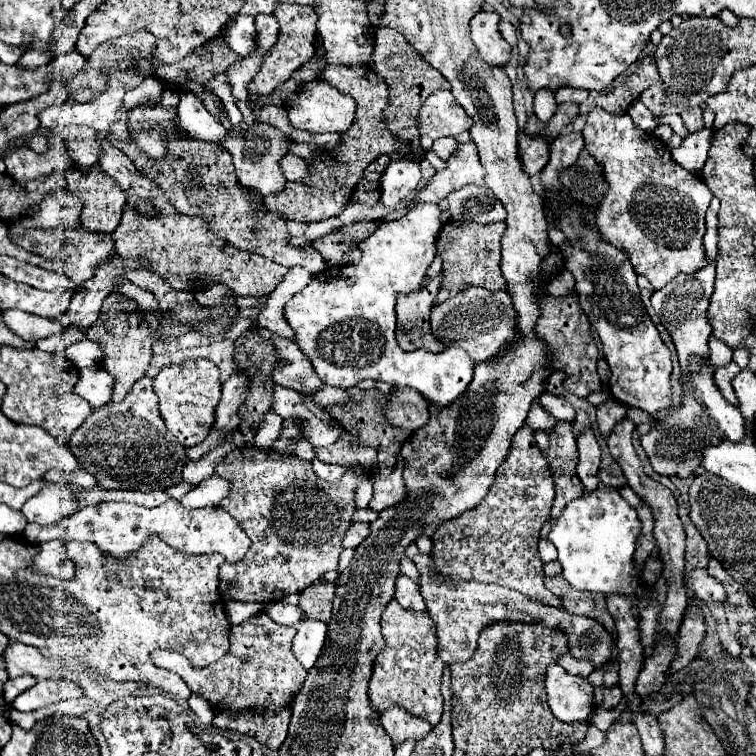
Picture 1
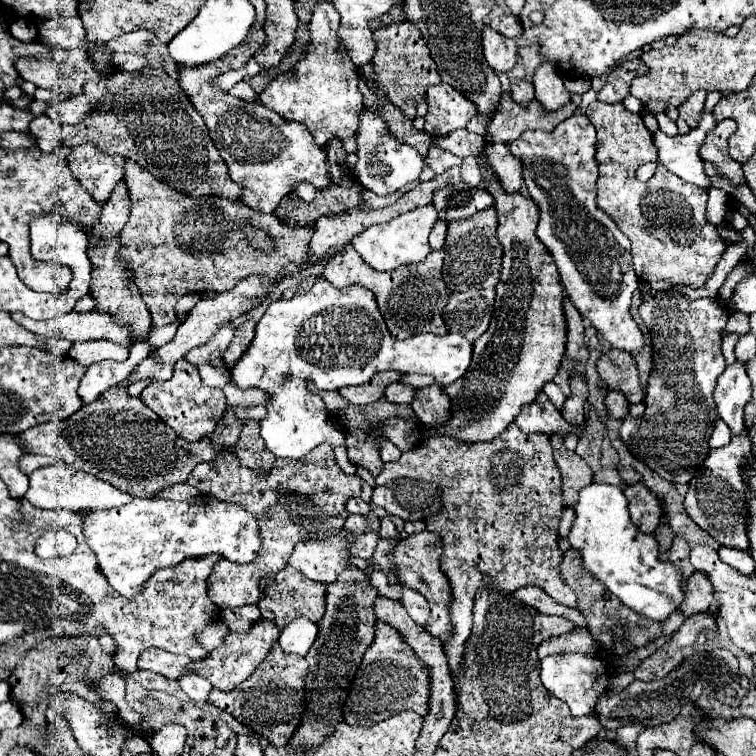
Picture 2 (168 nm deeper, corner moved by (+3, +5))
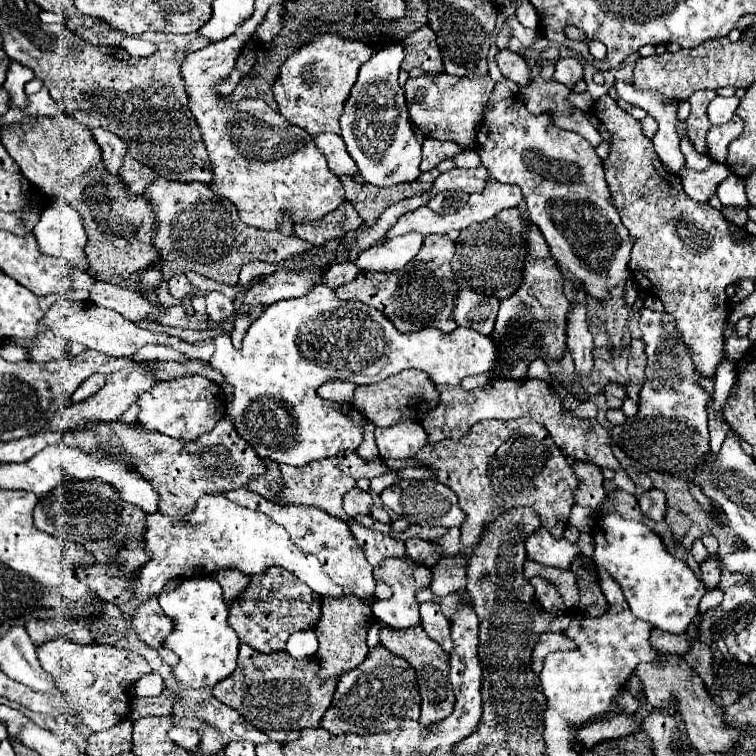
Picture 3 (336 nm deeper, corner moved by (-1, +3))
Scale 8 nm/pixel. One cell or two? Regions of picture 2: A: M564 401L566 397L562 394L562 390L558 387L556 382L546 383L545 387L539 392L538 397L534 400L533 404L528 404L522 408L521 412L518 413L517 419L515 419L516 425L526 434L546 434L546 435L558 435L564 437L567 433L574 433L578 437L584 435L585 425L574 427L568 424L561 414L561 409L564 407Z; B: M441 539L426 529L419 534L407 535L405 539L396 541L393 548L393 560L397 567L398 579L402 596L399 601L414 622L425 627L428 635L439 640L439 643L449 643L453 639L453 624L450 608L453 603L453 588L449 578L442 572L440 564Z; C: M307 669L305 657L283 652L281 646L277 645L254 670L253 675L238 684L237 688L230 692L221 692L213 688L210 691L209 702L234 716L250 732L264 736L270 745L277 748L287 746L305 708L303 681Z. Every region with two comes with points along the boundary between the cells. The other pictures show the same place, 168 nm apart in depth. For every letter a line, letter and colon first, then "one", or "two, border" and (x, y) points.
A: two, border (541, 392), (550, 401), (560, 410)
B: two, border (400, 586), (402, 584), (413, 589), (427, 602), (429, 615), (424, 624), (425, 626)
C: one

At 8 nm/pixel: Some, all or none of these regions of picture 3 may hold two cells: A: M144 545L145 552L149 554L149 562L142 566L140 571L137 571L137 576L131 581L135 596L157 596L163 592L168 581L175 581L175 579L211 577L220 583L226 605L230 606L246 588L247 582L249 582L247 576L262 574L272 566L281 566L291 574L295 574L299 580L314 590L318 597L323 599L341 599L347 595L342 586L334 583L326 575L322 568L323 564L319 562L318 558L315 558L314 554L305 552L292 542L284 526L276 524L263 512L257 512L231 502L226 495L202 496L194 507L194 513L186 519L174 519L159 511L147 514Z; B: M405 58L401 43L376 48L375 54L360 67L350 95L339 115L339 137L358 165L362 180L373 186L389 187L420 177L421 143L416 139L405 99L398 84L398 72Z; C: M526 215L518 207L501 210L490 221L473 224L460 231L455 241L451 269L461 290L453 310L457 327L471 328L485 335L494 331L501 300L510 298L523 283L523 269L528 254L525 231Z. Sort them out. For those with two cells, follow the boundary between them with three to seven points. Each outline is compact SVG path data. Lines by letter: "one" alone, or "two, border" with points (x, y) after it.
A: two, border (211, 577), (219, 569), (223, 568), (237, 569), (246, 577)
B: one
C: two, border (461, 289), (474, 289), (484, 294), (493, 295), (500, 301)

